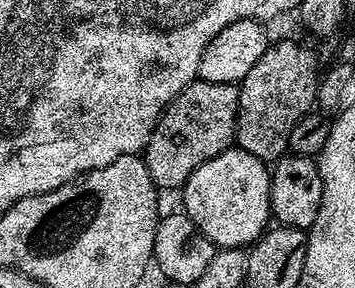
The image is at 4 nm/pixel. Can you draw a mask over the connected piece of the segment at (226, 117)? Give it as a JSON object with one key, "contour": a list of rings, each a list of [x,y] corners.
{"contour":[[[196,79],[186,88],[176,92],[164,107],[163,115],[155,122],[155,129],[147,138],[145,151],[141,159],[147,165],[149,178],[155,183],[156,189],[182,189],[187,179],[207,160],[232,147],[235,140],[235,112],[239,108],[239,89],[233,84],[214,84]]]}

